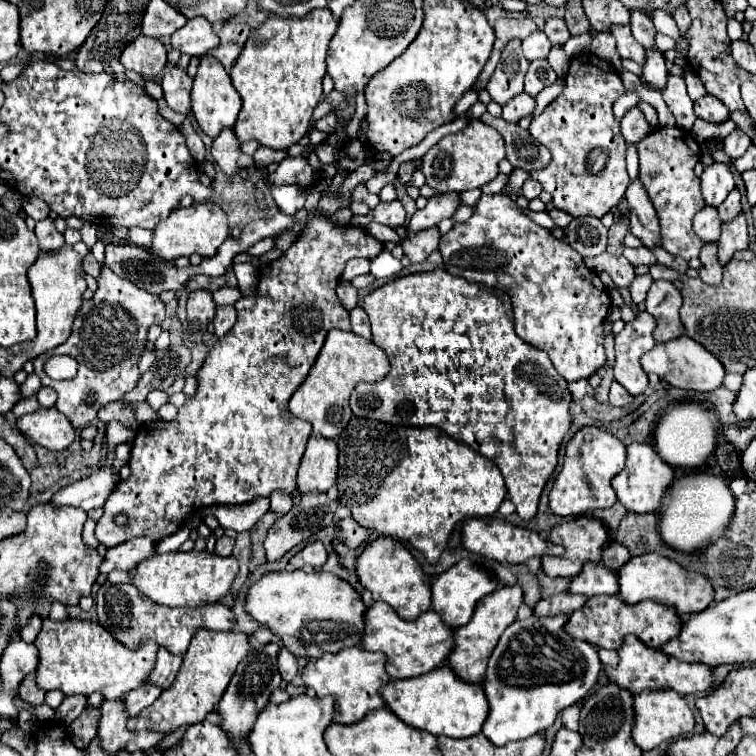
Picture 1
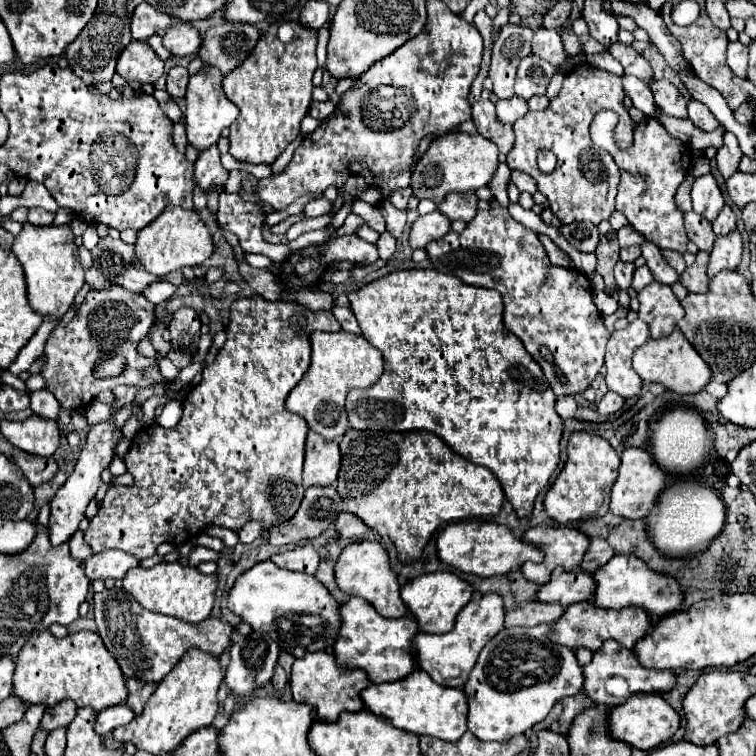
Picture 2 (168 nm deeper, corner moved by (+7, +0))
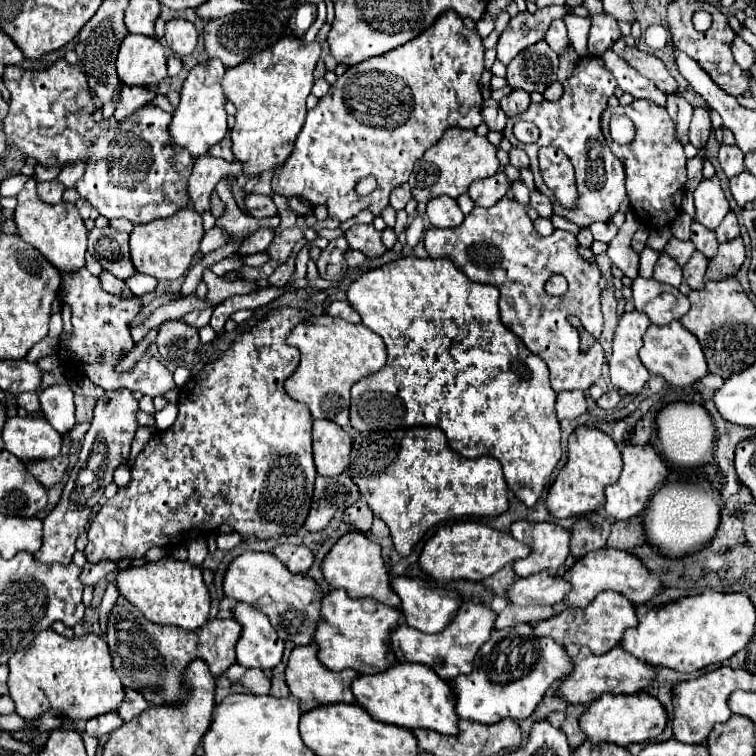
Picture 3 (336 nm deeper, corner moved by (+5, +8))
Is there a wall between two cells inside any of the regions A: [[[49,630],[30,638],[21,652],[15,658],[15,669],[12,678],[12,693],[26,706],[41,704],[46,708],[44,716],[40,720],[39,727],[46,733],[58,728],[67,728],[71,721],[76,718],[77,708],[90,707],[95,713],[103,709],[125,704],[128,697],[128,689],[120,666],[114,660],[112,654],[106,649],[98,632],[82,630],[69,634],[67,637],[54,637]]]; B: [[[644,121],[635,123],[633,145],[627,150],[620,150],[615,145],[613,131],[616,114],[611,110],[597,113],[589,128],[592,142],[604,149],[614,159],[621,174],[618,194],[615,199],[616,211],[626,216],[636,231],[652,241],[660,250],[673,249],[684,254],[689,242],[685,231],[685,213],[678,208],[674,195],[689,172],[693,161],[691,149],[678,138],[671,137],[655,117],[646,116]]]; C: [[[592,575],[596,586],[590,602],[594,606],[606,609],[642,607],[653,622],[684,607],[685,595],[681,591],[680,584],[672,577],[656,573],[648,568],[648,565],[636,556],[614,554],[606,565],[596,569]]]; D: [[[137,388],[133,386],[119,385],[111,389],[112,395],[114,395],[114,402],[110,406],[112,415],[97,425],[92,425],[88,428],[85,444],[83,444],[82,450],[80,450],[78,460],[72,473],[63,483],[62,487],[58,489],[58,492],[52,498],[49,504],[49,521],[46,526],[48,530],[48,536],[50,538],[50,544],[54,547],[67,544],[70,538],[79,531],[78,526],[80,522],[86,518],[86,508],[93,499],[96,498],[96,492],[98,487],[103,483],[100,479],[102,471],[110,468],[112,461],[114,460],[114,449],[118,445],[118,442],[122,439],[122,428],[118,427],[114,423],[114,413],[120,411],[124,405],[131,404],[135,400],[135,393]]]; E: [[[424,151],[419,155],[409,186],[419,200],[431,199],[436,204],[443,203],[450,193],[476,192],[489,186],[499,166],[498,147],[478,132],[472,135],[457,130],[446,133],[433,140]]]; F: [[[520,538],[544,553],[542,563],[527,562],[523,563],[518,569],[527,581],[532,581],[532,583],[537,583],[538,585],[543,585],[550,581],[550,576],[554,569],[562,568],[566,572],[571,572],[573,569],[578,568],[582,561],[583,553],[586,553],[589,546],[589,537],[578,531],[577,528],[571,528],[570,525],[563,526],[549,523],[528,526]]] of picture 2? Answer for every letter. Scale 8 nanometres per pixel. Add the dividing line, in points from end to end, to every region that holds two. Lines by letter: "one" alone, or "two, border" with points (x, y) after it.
A: two, border (77, 707), (70, 699), (65, 699), (54, 706), (46, 708)
B: one
C: one
D: one
E: one
F: one

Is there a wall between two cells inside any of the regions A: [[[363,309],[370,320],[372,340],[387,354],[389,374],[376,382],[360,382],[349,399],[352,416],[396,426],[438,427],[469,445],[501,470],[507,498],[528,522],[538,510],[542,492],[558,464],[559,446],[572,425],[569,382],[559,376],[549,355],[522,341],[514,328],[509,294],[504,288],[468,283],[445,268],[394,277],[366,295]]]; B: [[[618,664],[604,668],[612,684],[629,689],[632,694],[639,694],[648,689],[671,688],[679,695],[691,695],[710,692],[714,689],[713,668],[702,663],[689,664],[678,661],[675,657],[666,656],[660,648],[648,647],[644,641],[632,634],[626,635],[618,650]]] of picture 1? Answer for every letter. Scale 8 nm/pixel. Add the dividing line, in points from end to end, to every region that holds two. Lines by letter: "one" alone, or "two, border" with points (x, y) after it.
A: one
B: one

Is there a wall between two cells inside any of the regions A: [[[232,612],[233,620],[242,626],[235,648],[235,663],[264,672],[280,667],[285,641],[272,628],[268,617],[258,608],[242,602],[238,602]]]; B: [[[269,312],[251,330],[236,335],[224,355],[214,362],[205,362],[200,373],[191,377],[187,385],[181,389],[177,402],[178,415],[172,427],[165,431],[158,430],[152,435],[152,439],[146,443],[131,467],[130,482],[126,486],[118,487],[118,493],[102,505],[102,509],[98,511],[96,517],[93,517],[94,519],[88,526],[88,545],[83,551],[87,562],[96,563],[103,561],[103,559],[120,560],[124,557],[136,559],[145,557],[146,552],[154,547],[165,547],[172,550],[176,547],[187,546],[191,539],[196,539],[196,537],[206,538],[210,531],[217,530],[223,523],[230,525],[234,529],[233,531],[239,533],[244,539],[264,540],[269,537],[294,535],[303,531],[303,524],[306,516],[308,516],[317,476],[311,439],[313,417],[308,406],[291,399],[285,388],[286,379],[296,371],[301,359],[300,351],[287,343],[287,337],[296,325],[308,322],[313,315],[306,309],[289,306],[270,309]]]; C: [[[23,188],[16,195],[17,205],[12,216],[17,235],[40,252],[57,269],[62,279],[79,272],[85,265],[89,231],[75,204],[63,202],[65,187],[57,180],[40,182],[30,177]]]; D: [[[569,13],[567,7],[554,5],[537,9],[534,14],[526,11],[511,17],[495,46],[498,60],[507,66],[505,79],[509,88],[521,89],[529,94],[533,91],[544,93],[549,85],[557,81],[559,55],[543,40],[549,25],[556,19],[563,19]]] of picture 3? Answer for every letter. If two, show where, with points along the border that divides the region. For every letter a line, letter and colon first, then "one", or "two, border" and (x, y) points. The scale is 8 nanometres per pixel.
A: one
B: one
C: two, border (37, 181), (35, 183), (36, 194), (40, 199), (47, 204), (62, 202)
D: two, border (542, 41), (539, 40), (529, 44), (507, 66)

